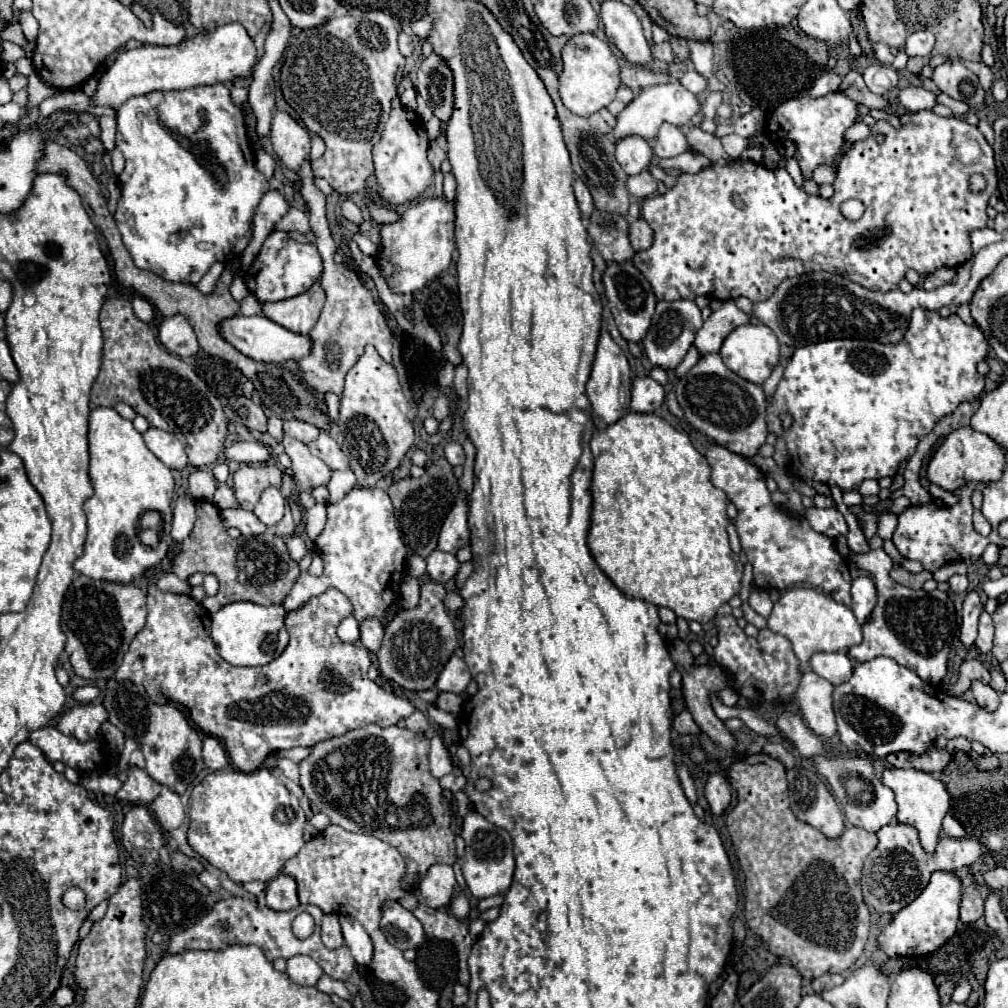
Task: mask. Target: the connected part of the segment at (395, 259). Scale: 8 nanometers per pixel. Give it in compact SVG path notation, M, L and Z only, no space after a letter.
M425 199L411 205L399 221L381 225L377 267L393 293L411 295L451 265L455 251L455 209L445 199Z

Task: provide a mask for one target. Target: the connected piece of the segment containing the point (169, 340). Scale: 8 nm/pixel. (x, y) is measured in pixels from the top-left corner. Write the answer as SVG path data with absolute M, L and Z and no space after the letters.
M173 315L169 319L161 319L159 341L179 357L189 357L199 351L195 331L185 315Z

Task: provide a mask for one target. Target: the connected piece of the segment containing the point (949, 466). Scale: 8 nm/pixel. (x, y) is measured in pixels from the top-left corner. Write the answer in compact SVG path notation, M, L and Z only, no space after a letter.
M961 427L951 431L939 449L933 453L929 465L927 465L927 477L931 483L939 485L945 491L955 491L957 487L963 487L969 481L997 481L1003 475L1005 467L1005 449L997 445L989 435L973 431L971 427Z

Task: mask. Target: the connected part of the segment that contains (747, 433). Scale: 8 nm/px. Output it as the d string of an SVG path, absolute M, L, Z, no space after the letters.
M719 353L703 355L699 363L679 379L675 395L681 409L685 411L685 419L717 445L743 457L753 457L765 443L767 409L763 389L729 371Z

